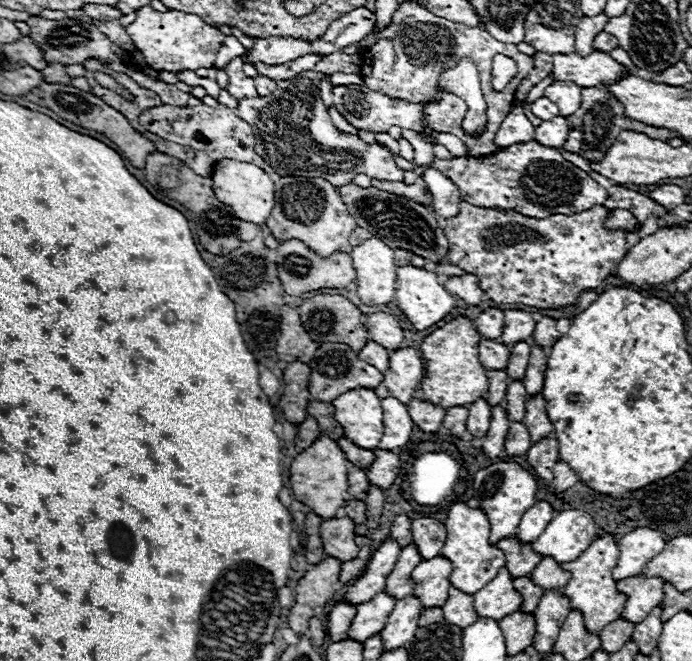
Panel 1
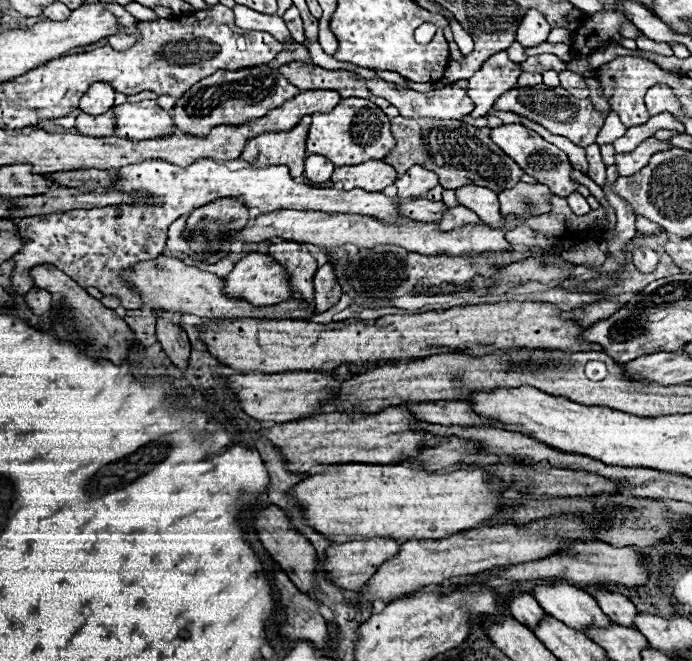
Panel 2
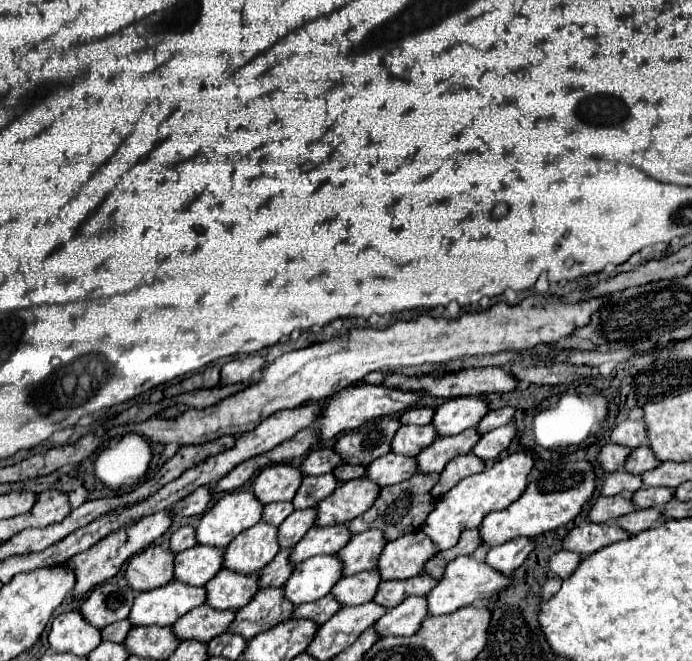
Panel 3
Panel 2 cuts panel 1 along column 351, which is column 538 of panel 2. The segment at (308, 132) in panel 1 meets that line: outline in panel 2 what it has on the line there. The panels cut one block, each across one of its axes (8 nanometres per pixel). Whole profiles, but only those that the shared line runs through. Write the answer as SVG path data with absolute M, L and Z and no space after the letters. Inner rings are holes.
M502 124L502 126L492 128L492 140L494 140L512 160L516 160L516 164L520 164L520 168L522 168L526 174L534 176L536 182L546 184L552 194L566 198L568 194L572 194L572 192L580 186L576 180L570 178L572 164L568 162L568 156L566 156L560 148L556 148L554 144L550 144L550 142L546 142L542 136L538 136L534 130L528 130L528 128L522 126L522 124Z

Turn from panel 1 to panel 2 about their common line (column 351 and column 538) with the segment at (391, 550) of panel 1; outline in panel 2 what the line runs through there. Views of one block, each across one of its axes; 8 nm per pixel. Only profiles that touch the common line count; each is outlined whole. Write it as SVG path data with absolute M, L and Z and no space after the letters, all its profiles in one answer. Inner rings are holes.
M556 582L536 586L534 598L546 610L546 614L584 634L588 632L590 626L606 628L610 624L610 618L604 616L596 600L572 584Z

